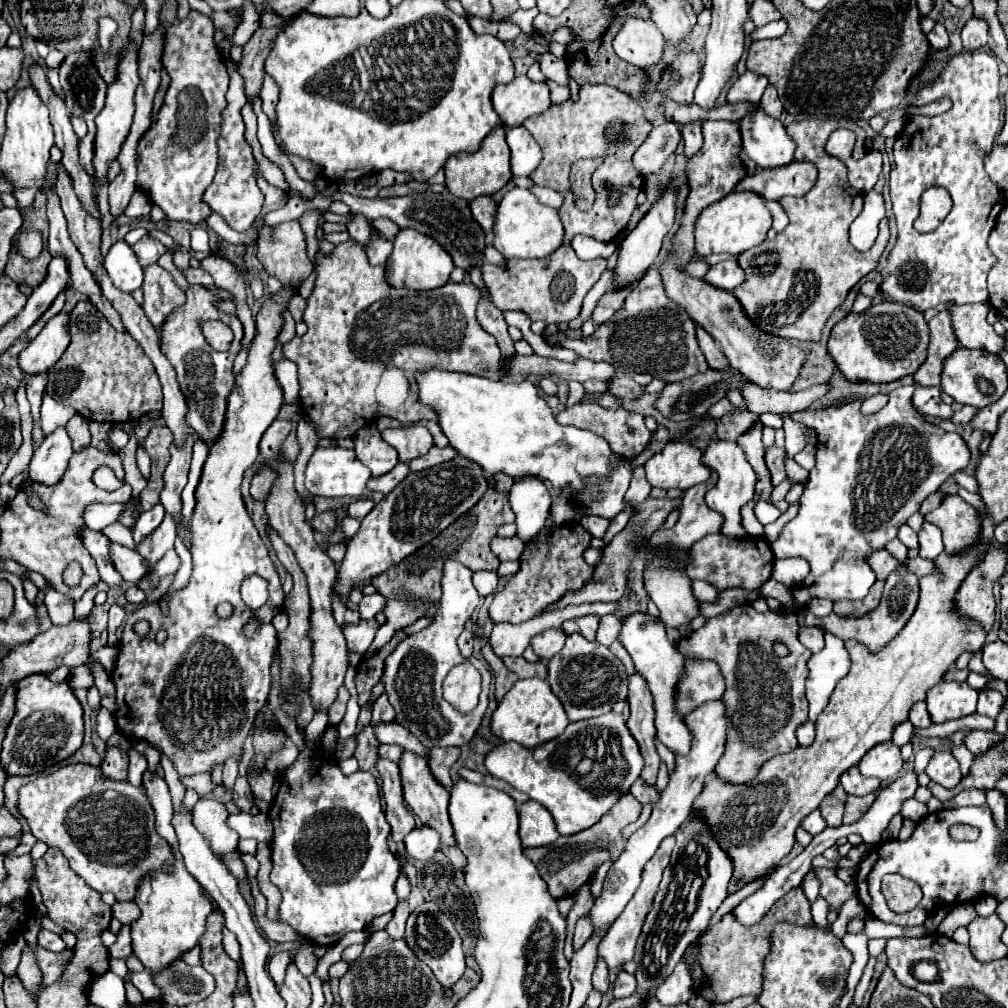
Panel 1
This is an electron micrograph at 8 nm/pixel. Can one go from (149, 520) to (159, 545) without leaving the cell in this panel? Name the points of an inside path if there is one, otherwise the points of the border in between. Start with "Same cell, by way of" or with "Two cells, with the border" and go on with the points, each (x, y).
Two cells, with the border (136, 544), (139, 544), (147, 535), (152, 534), (152, 532), (156, 530), (156, 528), (163, 522), (166, 512)

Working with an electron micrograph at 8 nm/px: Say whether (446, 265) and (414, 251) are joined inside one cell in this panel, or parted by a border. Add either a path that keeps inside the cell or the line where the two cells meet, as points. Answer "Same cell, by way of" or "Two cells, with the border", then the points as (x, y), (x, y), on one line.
Same cell, by way of (429, 263)

